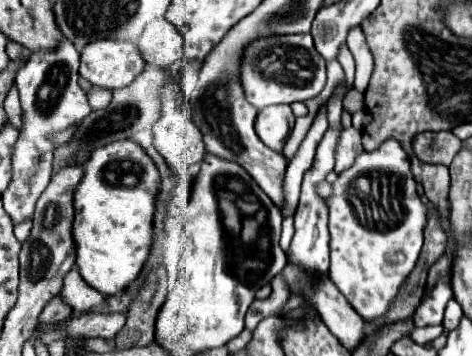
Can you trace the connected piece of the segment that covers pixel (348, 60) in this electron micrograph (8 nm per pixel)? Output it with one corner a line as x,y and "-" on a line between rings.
344,43
344,45
342,45
340,48
338,61
345,72
345,81
347,82
347,88
348,90
351,90
354,88
353,82
355,77
355,60
346,43

